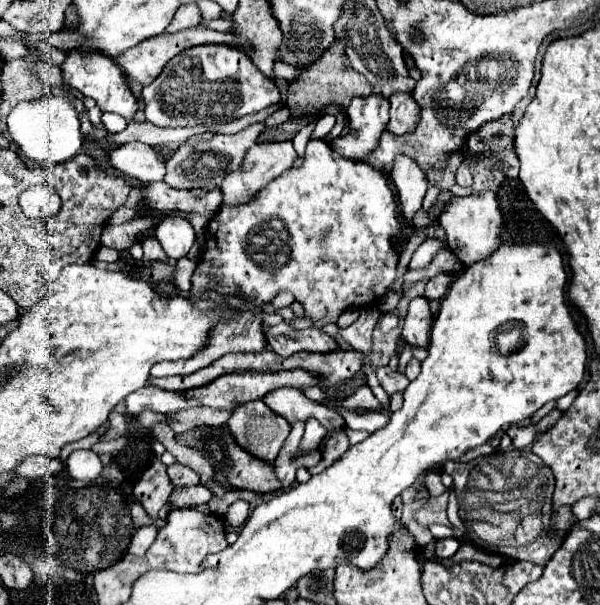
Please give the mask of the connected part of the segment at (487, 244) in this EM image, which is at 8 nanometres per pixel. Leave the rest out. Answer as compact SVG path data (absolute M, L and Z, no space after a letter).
M484 191L470 197L454 197L438 223L446 229L448 249L468 267L488 255L492 255L500 245L502 233L502 213L496 203L496 195L492 191Z

